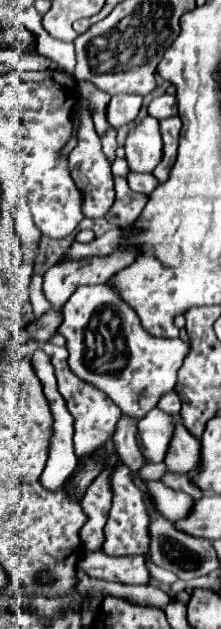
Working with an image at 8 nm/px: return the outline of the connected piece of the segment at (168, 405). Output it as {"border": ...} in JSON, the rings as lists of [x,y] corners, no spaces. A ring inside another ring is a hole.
{"border":[[[174,391],[162,395],[162,399],[158,401],[158,409],[162,409],[164,413],[178,413],[180,411],[180,397]]]}

